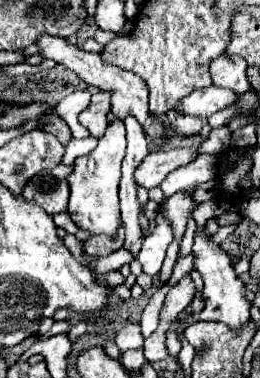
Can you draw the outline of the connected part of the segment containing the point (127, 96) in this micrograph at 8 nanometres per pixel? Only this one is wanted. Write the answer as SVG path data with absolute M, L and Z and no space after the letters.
M42 36L38 42L40 46L40 56L42 58L50 58L58 64L64 64L66 68L70 68L72 72L76 72L86 84L90 86L96 86L98 90L106 90L106 92L112 92L112 112L118 116L118 118L126 118L126 116L132 116L138 120L138 124L142 126L144 130L144 136L148 140L148 148L152 150L154 146L162 144L164 138L166 138L166 132L168 132L168 124L160 118L160 116L154 116L150 110L148 110L148 88L144 84L144 80L132 72L124 72L116 66L110 66L110 64L104 64L100 54L90 54L90 52L84 52L84 50L78 50L76 46L70 46L64 38L56 38L56 36Z

